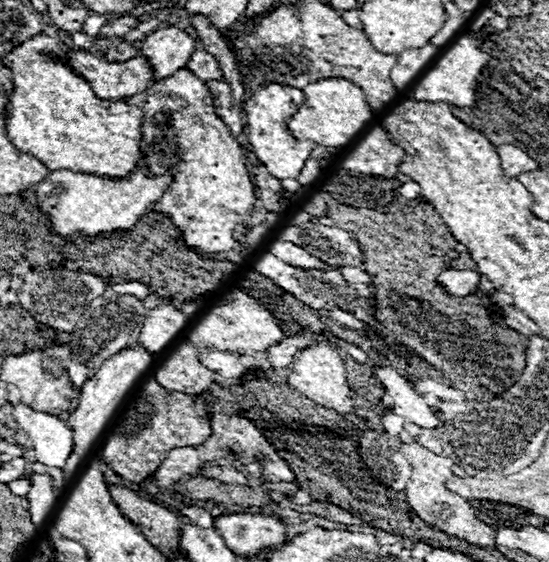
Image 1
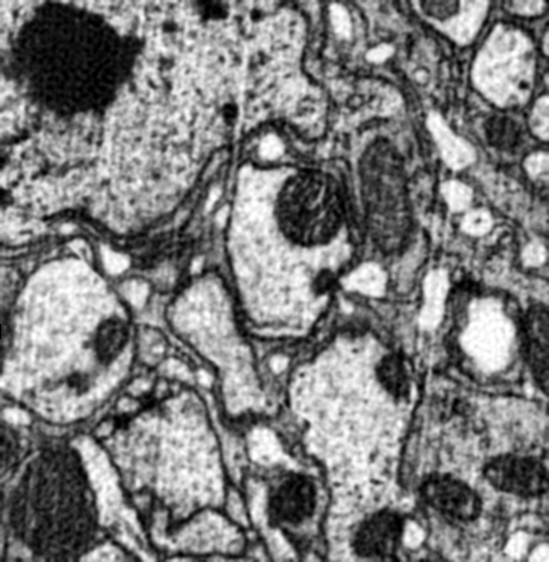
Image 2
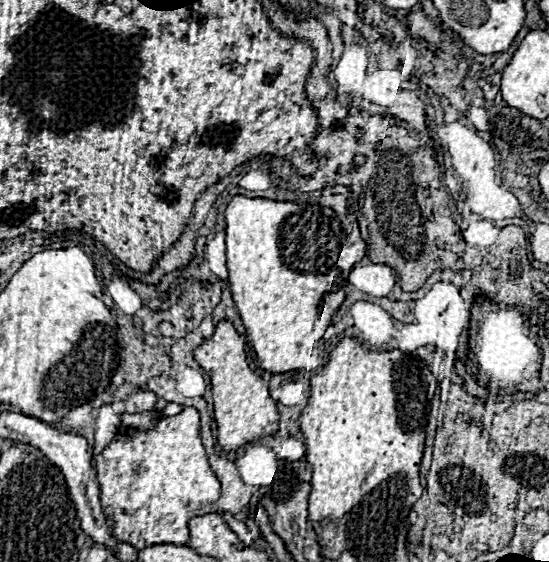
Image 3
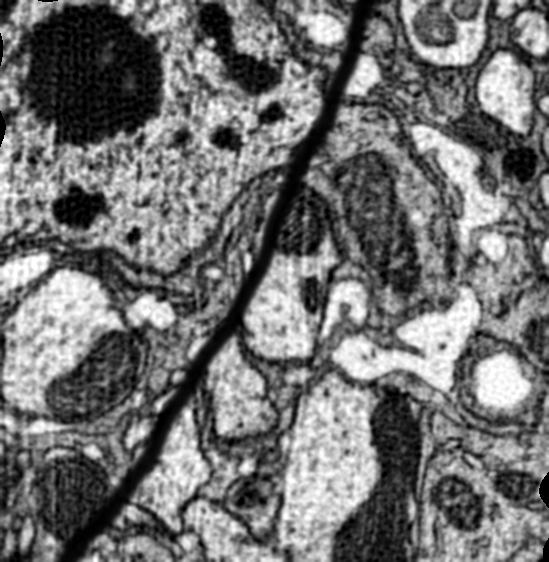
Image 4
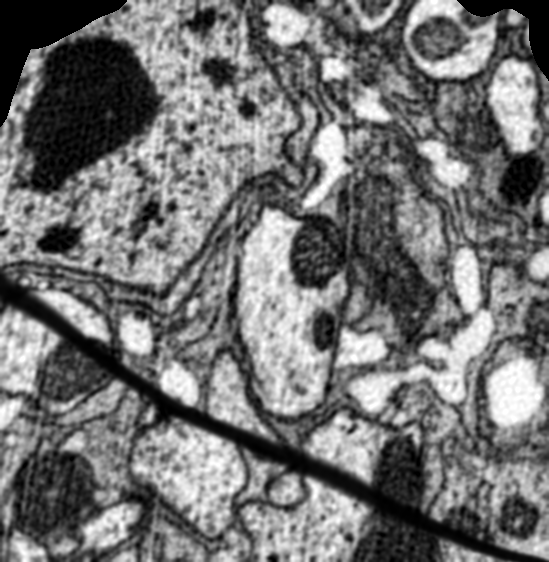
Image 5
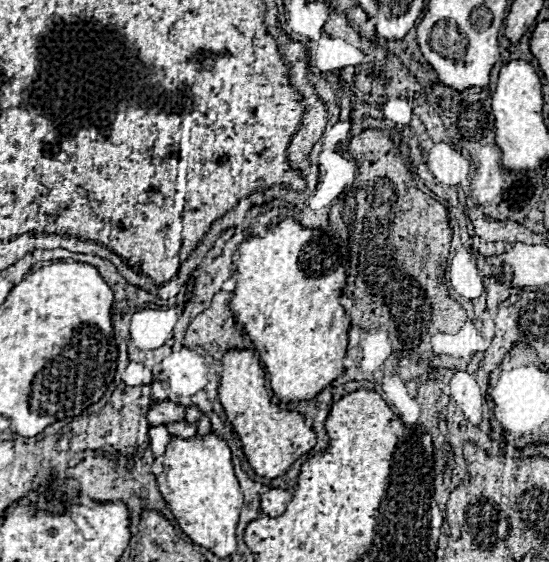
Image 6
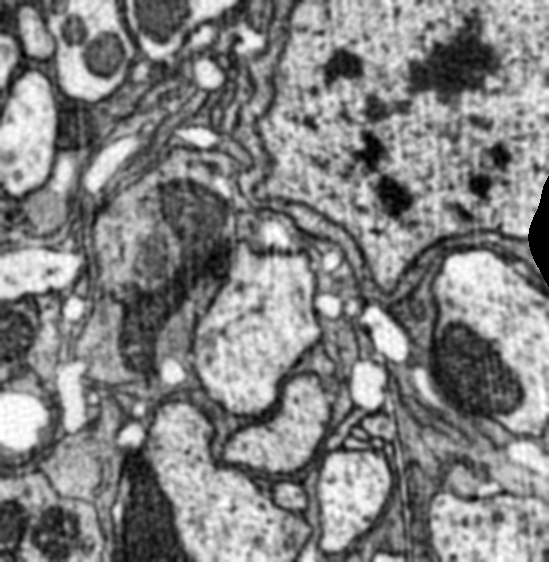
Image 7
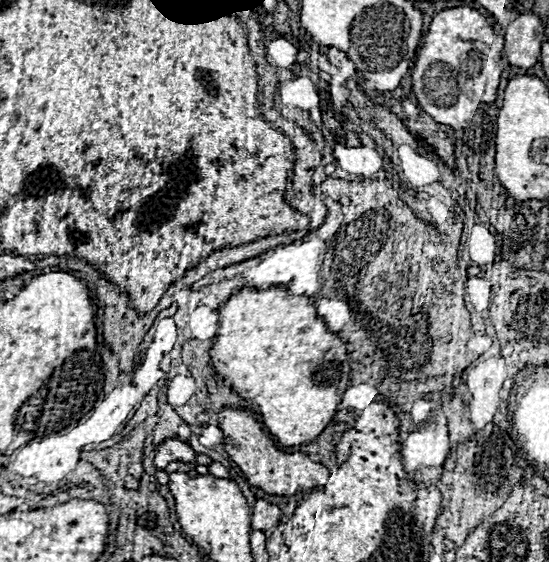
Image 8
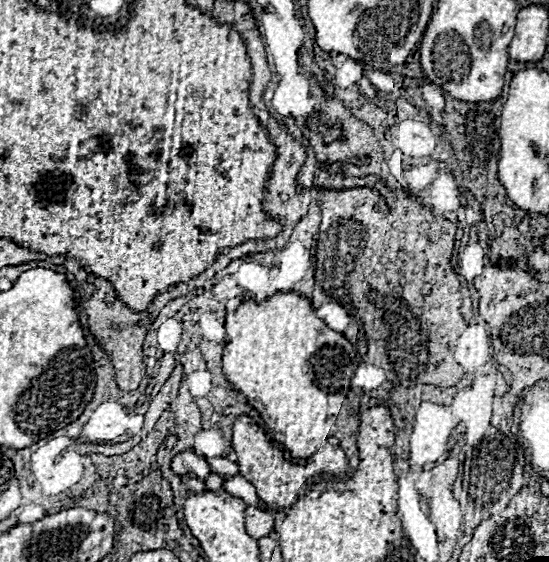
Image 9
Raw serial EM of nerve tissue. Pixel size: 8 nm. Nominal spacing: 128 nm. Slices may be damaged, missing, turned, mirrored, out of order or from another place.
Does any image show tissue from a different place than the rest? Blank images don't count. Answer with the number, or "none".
1

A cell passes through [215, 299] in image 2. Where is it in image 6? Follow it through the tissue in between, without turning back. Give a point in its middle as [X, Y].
[273, 439]

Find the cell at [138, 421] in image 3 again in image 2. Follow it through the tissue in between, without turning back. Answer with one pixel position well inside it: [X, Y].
[127, 407]

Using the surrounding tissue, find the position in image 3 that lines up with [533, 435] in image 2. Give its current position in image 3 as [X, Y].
[541, 430]

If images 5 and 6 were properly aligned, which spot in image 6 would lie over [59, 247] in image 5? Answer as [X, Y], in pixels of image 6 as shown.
[69, 211]

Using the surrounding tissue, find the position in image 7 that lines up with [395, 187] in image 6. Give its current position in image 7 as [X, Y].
[155, 183]

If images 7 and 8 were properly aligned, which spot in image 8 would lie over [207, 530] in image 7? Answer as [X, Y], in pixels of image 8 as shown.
[347, 522]

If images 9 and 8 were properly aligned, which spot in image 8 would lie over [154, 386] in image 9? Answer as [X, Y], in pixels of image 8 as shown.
[149, 389]

